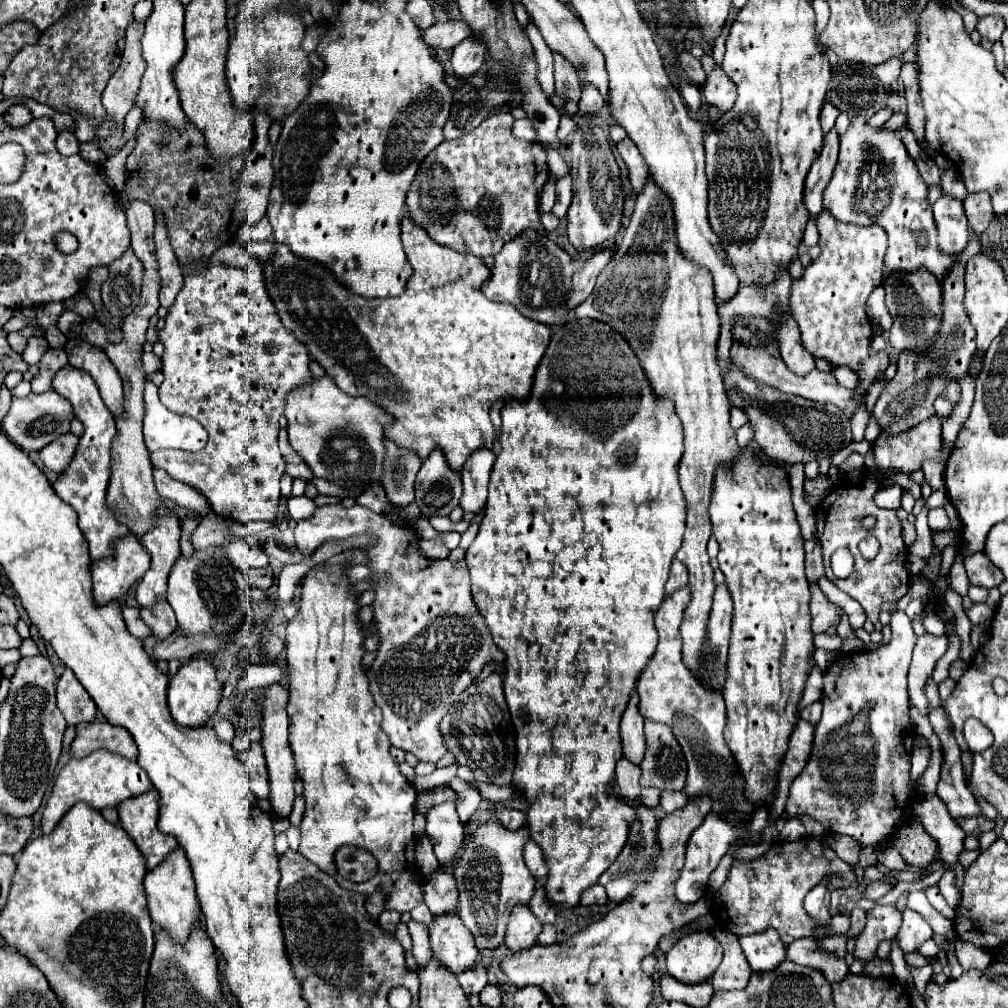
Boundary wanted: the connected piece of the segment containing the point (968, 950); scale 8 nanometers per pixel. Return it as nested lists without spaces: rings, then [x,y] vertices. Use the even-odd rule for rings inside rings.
[[[957,942],[955,946],[955,956],[961,964],[963,970],[971,970],[971,968],[979,968],[985,970],[993,958],[991,952],[985,950],[975,950],[973,946],[969,946],[969,942]]]

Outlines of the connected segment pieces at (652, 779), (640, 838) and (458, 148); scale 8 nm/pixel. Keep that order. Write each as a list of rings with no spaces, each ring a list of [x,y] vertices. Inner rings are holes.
[[[645,720],[645,758],[641,762],[641,786],[657,786],[659,790],[683,790],[685,778],[687,778],[687,762],[683,756],[683,750],[673,734],[673,730],[667,724]]]
[[[637,806],[637,822],[633,826],[633,830],[629,832],[627,844],[623,848],[623,852],[619,854],[617,862],[613,862],[613,866],[609,866],[607,872],[601,874],[599,884],[605,888],[609,900],[613,902],[623,902],[629,892],[633,892],[633,888],[637,886],[637,882],[641,882],[643,878],[643,858],[655,858],[657,856],[657,838],[655,838],[655,830],[657,830],[657,822],[661,818],[661,810],[659,808],[649,808],[649,806]]]
[[[495,112],[473,132],[445,140],[419,164],[417,176],[407,194],[407,214],[421,224],[437,244],[453,246],[453,250],[461,250],[463,254],[487,258],[495,256],[505,242],[513,240],[525,228],[537,228],[545,234],[537,210],[539,192],[549,178],[545,150],[537,142],[515,138],[511,134],[513,122],[515,118],[509,112]]]

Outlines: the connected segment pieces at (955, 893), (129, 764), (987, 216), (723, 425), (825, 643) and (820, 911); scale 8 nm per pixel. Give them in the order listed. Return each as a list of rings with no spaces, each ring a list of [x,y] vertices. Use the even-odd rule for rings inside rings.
[[[945,872],[938,886],[947,904],[949,904],[951,908],[957,908],[957,906],[959,906],[959,900],[961,900],[961,894],[955,887],[955,873]]]
[[[95,750],[85,758],[71,758],[59,772],[53,792],[47,800],[47,806],[43,810],[41,828],[43,834],[51,834],[57,822],[63,818],[63,814],[77,802],[89,802],[95,810],[103,808],[115,808],[123,800],[139,796],[151,788],[151,780],[147,778],[145,770],[133,762],[123,758],[121,754],[109,752],[109,750]]]
[[[977,192],[977,194],[969,194],[963,200],[965,206],[965,214],[969,218],[971,228],[977,234],[983,234],[989,226],[989,222],[993,220],[993,208],[991,208],[991,198],[987,192]]]
[[[647,180],[645,188],[637,196],[637,204],[629,222],[629,230],[625,230],[623,242],[617,246],[615,256],[597,276],[595,290],[587,300],[575,306],[577,318],[593,318],[603,320],[615,330],[619,330],[625,340],[635,350],[645,374],[659,396],[667,396],[675,402],[677,416],[685,428],[685,452],[679,464],[679,482],[681,490],[689,502],[687,510],[687,530],[683,536],[683,546],[677,552],[677,558],[689,568],[689,588],[691,588],[691,604],[685,610],[685,618],[681,624],[683,636],[683,660],[691,670],[697,670],[701,664],[701,642],[705,640],[705,622],[711,610],[711,598],[715,592],[713,584],[713,568],[709,564],[707,540],[711,536],[711,520],[709,520],[709,500],[713,492],[715,466],[719,462],[731,462],[733,456],[739,454],[739,444],[735,438],[735,430],[729,424],[731,404],[727,400],[723,378],[717,366],[717,340],[719,340],[719,316],[717,316],[717,300],[713,292],[713,276],[707,268],[697,266],[693,260],[685,258],[675,240],[675,216],[671,200],[657,188],[653,180]]]
[[[817,634],[815,638],[815,648],[823,648],[829,651],[837,651],[840,649],[842,639],[839,635],[825,636],[825,634]]]
[[[827,880],[819,882],[805,898],[805,910],[809,912],[811,918],[817,918],[817,922],[827,922],[831,918],[829,914],[829,908],[827,908],[827,900],[825,900],[825,894],[827,894]]]

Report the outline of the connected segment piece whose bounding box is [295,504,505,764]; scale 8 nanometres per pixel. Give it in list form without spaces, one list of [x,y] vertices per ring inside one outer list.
[[[327,504],[317,508],[317,512],[297,522],[295,526],[295,544],[303,556],[311,555],[325,542],[343,542],[357,532],[375,532],[375,542],[365,546],[367,552],[367,568],[371,576],[367,578],[371,588],[375,590],[373,600],[373,632],[379,636],[377,656],[367,670],[369,690],[373,694],[375,704],[381,708],[381,730],[389,736],[389,742],[405,752],[413,752],[417,760],[437,762],[447,746],[439,732],[441,718],[449,712],[449,708],[459,700],[461,692],[475,682],[485,664],[495,662],[499,670],[505,668],[505,654],[495,646],[493,636],[485,624],[483,614],[479,612],[471,588],[469,588],[469,572],[465,560],[429,560],[419,554],[419,536],[405,528],[405,524],[391,522],[389,516],[377,514],[365,506],[345,508],[341,504]]]

